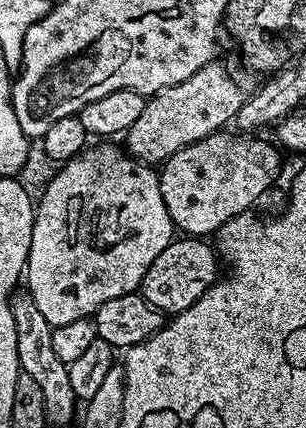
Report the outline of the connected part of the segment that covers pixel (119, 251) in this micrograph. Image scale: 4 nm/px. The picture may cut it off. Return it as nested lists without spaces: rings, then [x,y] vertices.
[[[109,141],[98,143],[98,147],[86,146],[74,159],[60,164],[61,172],[46,185],[35,207],[28,266],[31,275],[33,271],[31,294],[39,313],[54,328],[67,325],[67,321],[88,319],[103,301],[137,291],[151,261],[175,238],[175,226],[160,193],[160,174],[120,146],[112,147]]]

